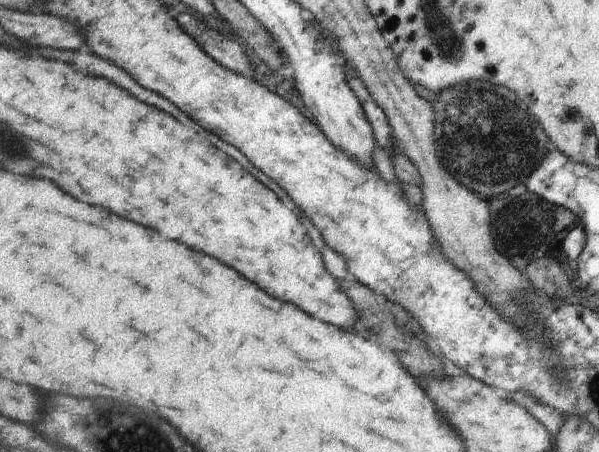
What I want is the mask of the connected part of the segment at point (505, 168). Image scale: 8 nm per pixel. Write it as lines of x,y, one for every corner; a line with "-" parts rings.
468,81
440,93
440,99
434,103
438,111
436,141
442,165
458,183
464,183
464,187
484,197
526,183
548,151
546,133
540,123
536,123
526,105
510,93
512,91
492,83

